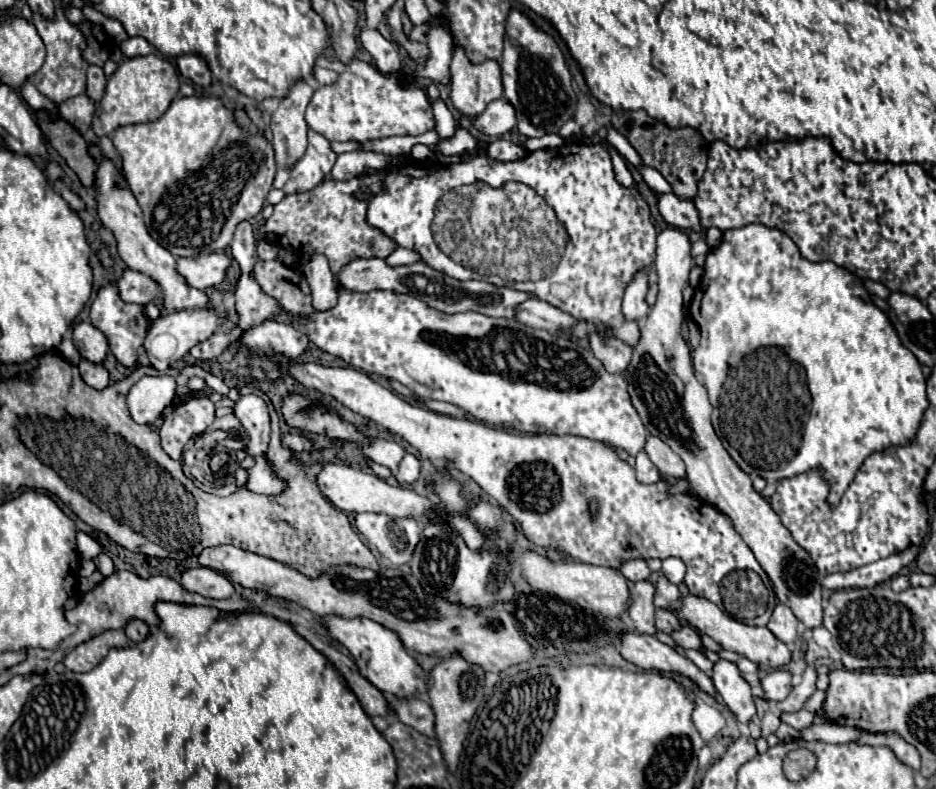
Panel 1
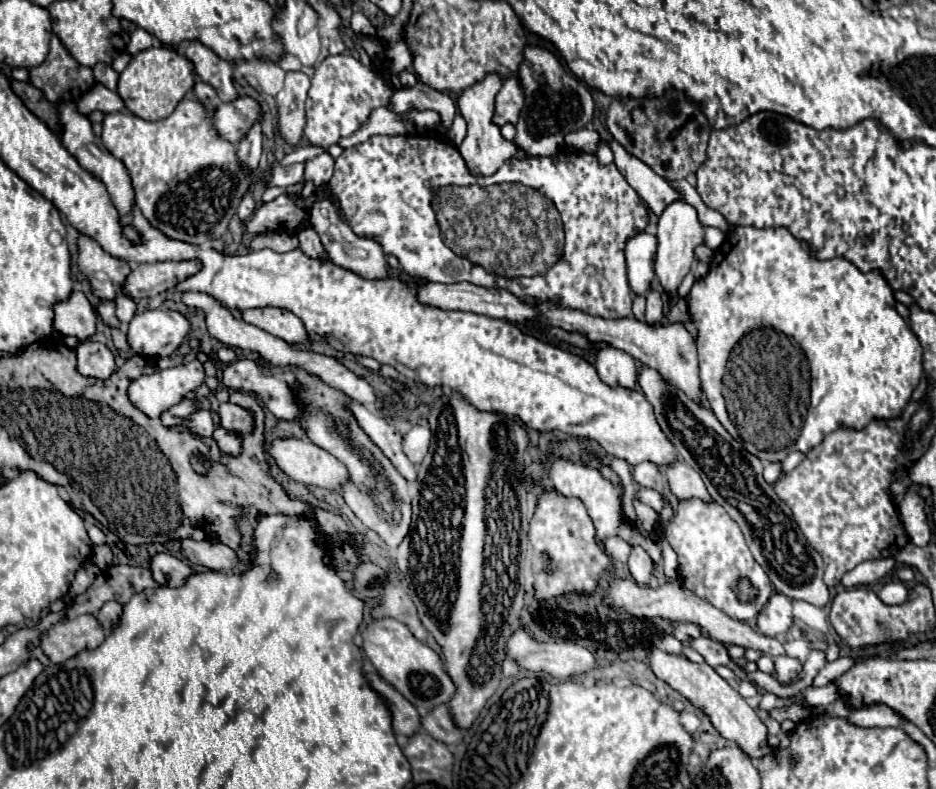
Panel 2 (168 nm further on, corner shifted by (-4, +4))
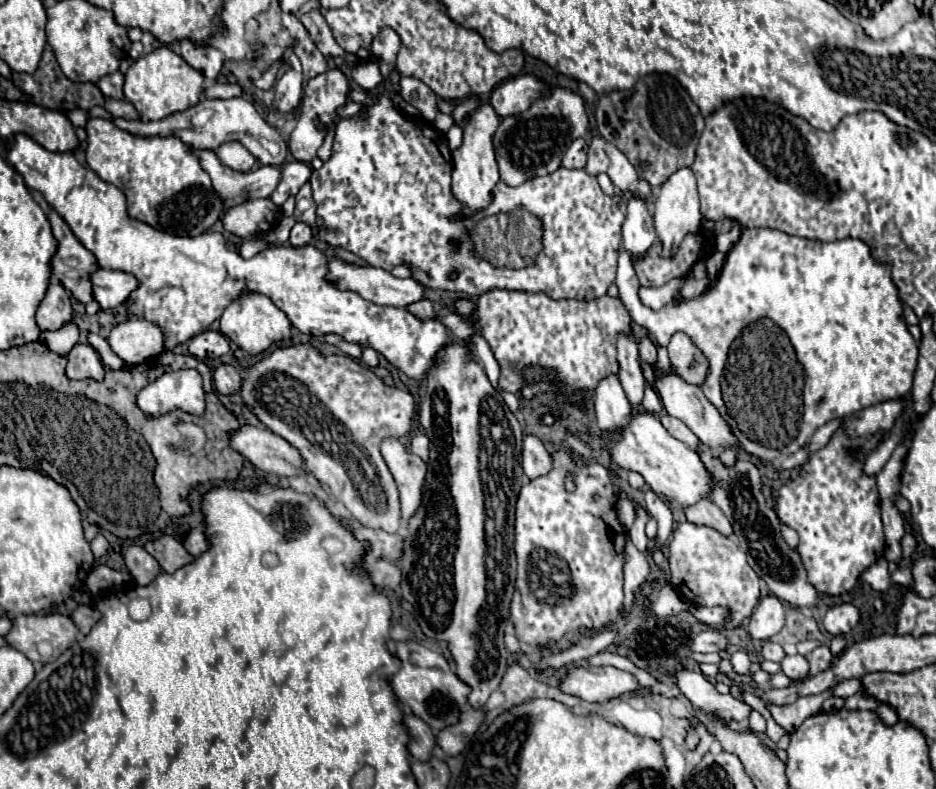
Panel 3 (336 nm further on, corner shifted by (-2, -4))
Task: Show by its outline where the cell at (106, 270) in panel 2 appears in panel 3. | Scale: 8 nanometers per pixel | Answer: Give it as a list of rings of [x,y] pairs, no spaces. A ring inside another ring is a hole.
[[[51,211],[49,221],[53,235],[59,241],[59,249],[51,261],[53,275],[63,283],[67,291],[73,293],[77,301],[91,303],[91,273],[99,269],[95,255],[87,247],[83,247],[81,241],[77,241],[69,225],[55,211]]]

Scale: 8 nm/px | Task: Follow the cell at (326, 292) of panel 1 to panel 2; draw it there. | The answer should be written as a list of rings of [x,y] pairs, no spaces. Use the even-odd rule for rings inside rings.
[[[303,227],[297,231],[297,239],[299,239],[299,245],[303,249],[305,255],[309,257],[317,257],[317,253],[325,253],[323,251],[323,245],[321,245],[321,239],[317,237],[317,231],[313,227]]]

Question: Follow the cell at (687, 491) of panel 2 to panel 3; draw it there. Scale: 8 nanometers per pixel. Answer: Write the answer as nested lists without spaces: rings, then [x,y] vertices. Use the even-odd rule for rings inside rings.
[[[703,499],[703,501],[697,501],[695,505],[689,505],[685,511],[685,517],[687,521],[691,523],[699,523],[699,525],[709,525],[709,527],[715,527],[717,531],[721,531],[723,535],[733,535],[733,529],[731,529],[731,523],[727,521],[727,517],[723,515],[723,511],[711,503],[709,499]]]

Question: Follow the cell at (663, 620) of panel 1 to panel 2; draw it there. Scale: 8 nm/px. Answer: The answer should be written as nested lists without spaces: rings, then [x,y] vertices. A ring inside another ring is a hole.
[[[677,623],[677,627],[675,627],[675,637],[679,641],[691,641],[691,639],[697,639],[701,635],[703,635],[703,629],[699,629],[693,623]]]

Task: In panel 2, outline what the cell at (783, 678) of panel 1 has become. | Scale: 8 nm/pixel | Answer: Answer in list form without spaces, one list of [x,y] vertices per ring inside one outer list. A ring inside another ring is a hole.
[[[781,655],[775,659],[775,677],[781,681],[781,683],[789,683],[793,679],[797,679],[797,673],[803,669],[803,665],[789,657],[789,655]]]

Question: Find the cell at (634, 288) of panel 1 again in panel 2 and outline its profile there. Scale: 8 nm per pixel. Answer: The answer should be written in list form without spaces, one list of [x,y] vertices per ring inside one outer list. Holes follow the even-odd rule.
[[[637,231],[625,243],[625,259],[627,259],[627,279],[629,287],[637,295],[645,295],[655,279],[655,251],[657,237],[647,231]]]

